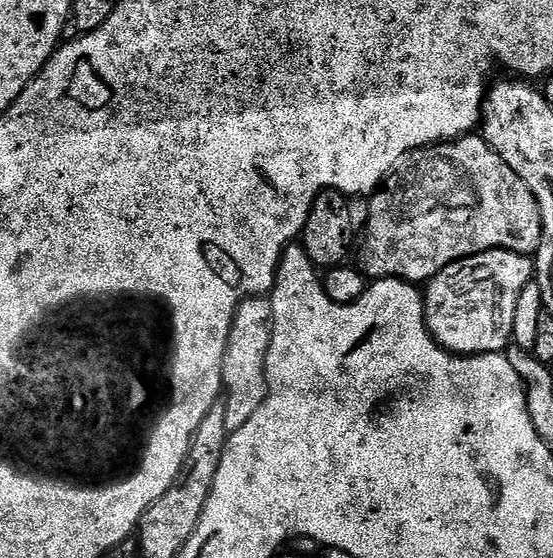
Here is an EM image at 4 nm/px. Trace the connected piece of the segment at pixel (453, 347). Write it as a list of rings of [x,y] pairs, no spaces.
[[[484,251],[458,263],[447,265],[436,277],[429,280],[423,291],[425,323],[440,347],[454,355],[495,355],[510,346],[515,325],[515,305],[519,305],[519,293],[528,283],[534,282],[535,263],[528,255],[514,251]]]

